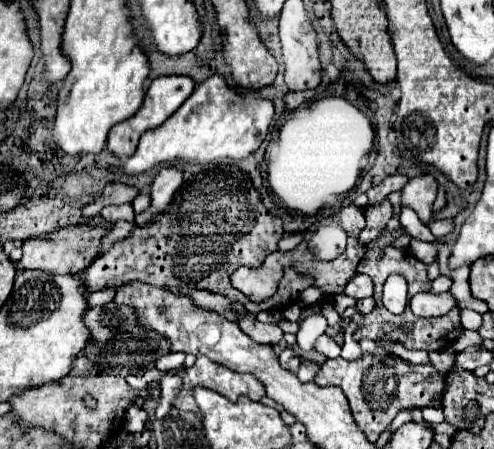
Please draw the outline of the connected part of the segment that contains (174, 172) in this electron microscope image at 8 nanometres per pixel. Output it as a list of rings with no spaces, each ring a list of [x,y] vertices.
[[[162,168],[158,172],[158,176],[154,178],[152,182],[152,212],[162,212],[162,210],[168,210],[176,190],[180,188],[184,180],[184,174],[180,168]]]

